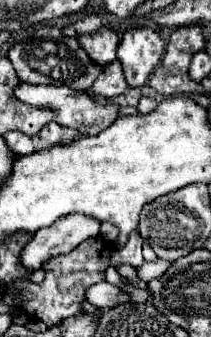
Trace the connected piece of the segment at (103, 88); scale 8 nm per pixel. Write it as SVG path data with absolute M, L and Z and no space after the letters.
M114 60L110 62L102 74L96 78L92 90L100 96L106 96L106 98L112 98L112 96L118 96L122 92L126 92L126 80L124 80L124 74L122 74L122 64L120 60Z

